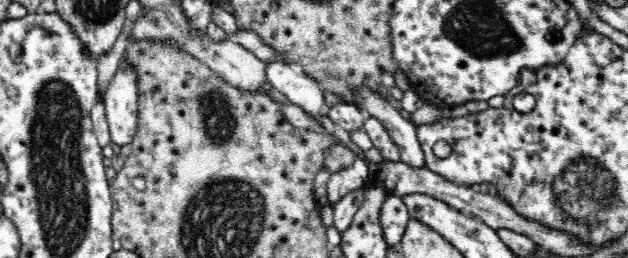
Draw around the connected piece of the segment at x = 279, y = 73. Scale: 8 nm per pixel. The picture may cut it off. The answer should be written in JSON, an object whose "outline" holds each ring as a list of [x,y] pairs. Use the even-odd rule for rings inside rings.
{"outline":[[[277,60],[265,64],[266,79],[277,90],[281,91],[281,94],[289,98],[289,103],[295,104],[301,109],[305,110],[311,118],[317,120],[319,125],[322,126],[322,117],[326,114],[323,113],[323,103],[325,103],[325,92],[320,85],[311,79],[301,66],[297,63],[287,63],[284,60]]]}

